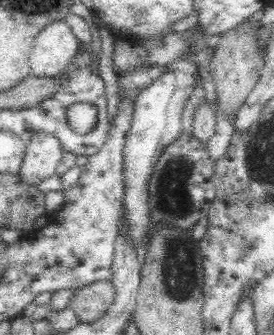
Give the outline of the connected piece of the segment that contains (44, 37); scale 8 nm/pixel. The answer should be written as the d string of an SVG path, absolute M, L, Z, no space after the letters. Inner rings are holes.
M65 20L45 25L36 37L29 57L32 75L59 75L80 53L81 43Z

